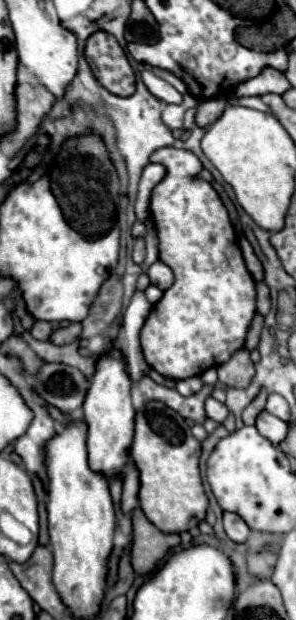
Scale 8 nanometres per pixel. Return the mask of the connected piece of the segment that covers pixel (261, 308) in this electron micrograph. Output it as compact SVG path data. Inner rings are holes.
M258 282L256 290L258 290L258 298L256 298L256 302L258 302L258 314L266 316L268 310L270 310L270 288L264 282Z

